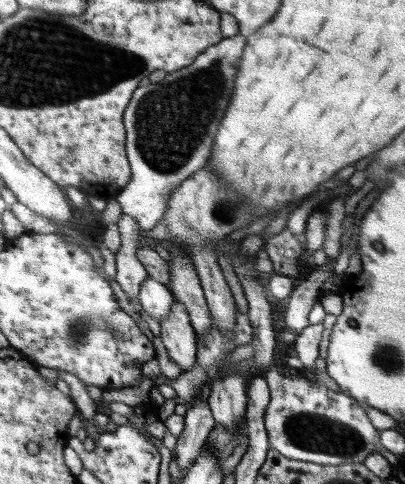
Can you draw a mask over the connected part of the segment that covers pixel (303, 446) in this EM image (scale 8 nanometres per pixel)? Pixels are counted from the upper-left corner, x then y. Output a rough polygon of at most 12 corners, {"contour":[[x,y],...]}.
{"contour":[[272,364],[264,424],[291,460],[363,464],[380,432],[312,369]]}

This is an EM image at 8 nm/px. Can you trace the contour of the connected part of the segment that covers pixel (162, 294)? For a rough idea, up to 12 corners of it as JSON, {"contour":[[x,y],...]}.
{"contour":[[151,276],[141,284],[141,310],[159,324],[176,301],[170,288]]}

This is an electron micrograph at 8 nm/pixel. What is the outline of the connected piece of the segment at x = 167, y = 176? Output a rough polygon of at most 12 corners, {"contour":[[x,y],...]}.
{"contour":[[247,38],[139,86],[123,112],[141,230],[207,164]]}

